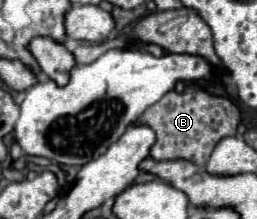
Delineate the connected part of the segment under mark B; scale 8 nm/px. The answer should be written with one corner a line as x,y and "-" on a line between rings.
189,86
183,94
167,92
155,106
147,108
137,124
147,124
155,130
157,142
151,148
155,162
163,160
189,160
195,166
205,166
213,148
221,138
235,136
241,120
239,108
225,96
213,96
199,86

